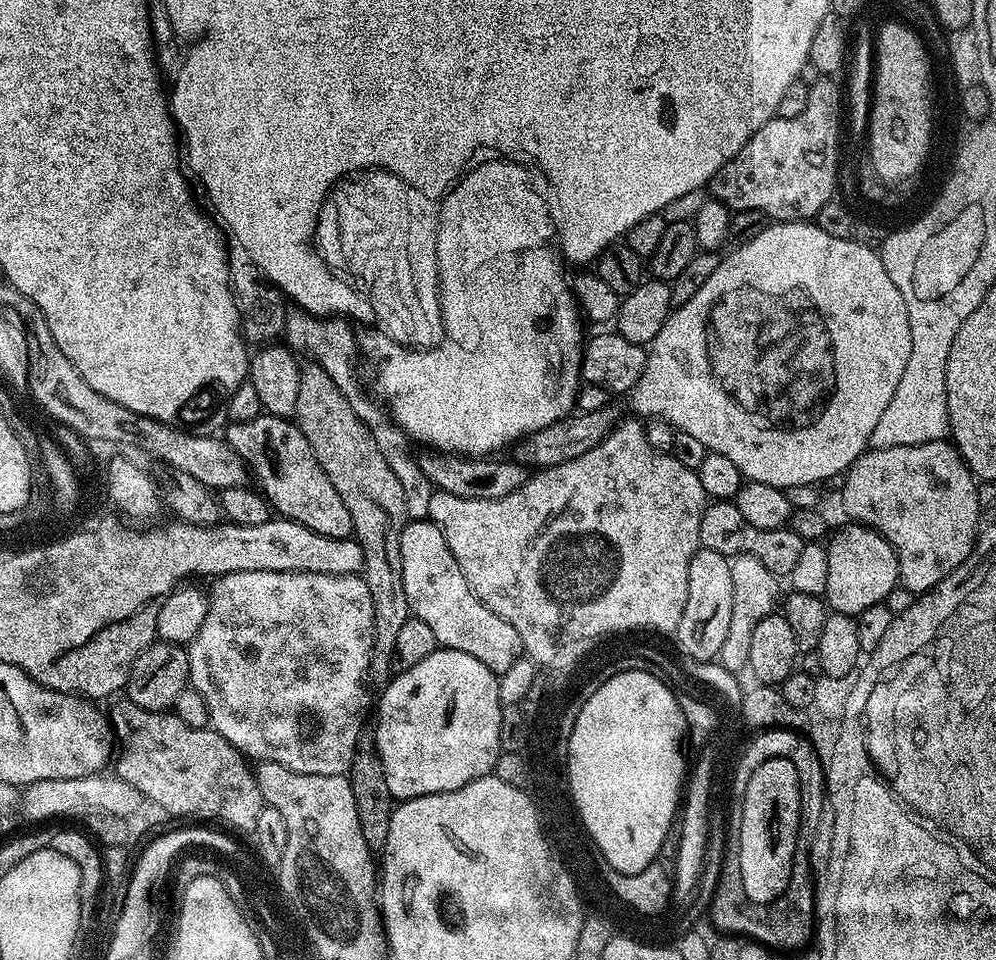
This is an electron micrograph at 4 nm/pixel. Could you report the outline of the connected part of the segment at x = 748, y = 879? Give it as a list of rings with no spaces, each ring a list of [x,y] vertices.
[[[772,757],[758,766],[740,800],[740,861],[746,898],[759,904],[777,903],[791,881],[791,864],[799,832],[798,770],[784,757]]]

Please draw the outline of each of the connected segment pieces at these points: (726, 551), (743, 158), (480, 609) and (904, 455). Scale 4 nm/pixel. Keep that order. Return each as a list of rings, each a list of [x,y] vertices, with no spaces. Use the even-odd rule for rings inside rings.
[[[712,502],[707,505],[702,514],[702,526],[700,527],[700,546],[709,548],[718,554],[729,558],[738,554],[750,554],[766,566],[778,578],[791,577],[798,558],[802,555],[805,541],[791,527],[771,528],[762,530],[758,526],[750,526],[742,514],[738,514],[735,503]]]
[[[816,78],[820,80],[811,81],[808,89],[808,101],[806,102],[806,110],[802,110],[802,114],[798,114],[798,118],[782,118],[776,116],[770,122],[766,122],[754,135],[746,142],[746,146],[742,146],[742,150],[738,150],[738,154],[734,154],[732,160],[727,160],[722,167],[716,171],[714,178],[710,182],[711,195],[719,200],[729,210],[740,211],[760,211],[762,215],[771,218],[776,222],[808,222],[819,214],[828,201],[828,191],[832,187],[832,162],[833,162],[833,145],[835,144],[835,127],[836,121],[842,116],[842,88],[836,85],[832,78]]]
[[[427,518],[409,519],[402,530],[402,586],[406,590],[406,598],[411,615],[415,619],[426,622],[434,634],[437,645],[450,650],[462,650],[462,654],[470,654],[470,658],[478,658],[482,666],[486,666],[497,674],[510,670],[521,655],[518,630],[510,626],[510,622],[502,622],[494,610],[490,610],[470,590],[454,554],[450,554],[450,546],[446,546],[446,538],[438,524]]]
[[[947,439],[915,444],[866,450],[843,473],[844,489],[840,500],[851,519],[866,528],[879,532],[896,551],[900,567],[899,583],[917,594],[928,592],[946,574],[950,574],[972,553],[976,545],[980,520],[980,496],[976,493],[977,477],[973,476],[966,461],[960,457],[955,444]]]

